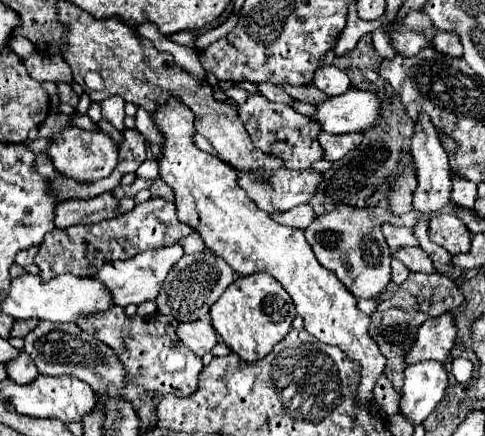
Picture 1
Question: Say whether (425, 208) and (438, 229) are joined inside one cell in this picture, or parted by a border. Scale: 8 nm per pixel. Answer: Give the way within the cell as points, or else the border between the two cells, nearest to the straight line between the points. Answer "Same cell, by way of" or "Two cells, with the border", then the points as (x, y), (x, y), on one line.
Two cells, with the border (434, 215), (428, 224), (429, 237), (433, 243), (444, 247), (452, 256)

